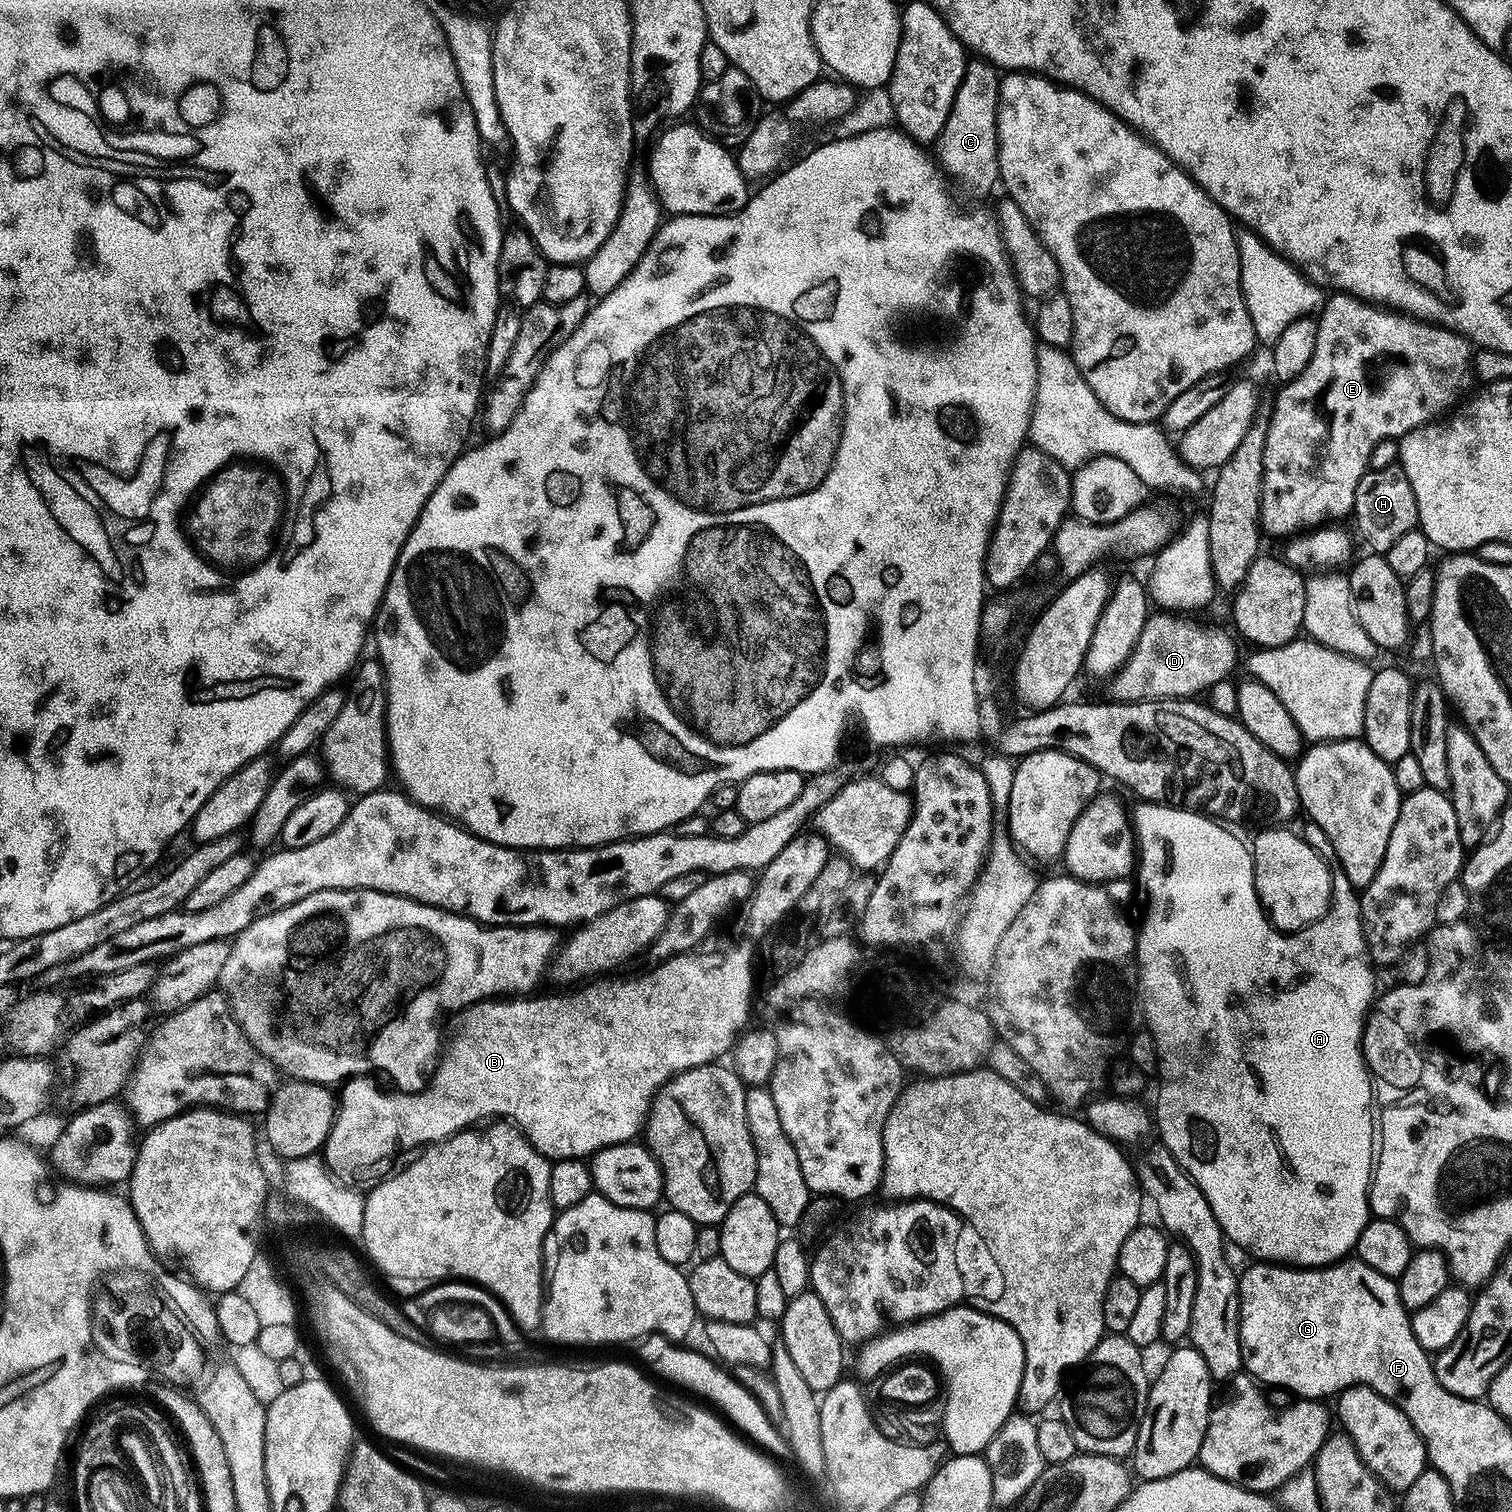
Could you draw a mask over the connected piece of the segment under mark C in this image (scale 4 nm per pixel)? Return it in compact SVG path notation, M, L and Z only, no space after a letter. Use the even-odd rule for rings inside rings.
M974 60L968 65L966 78L960 87L955 109L951 118L947 120L946 130L943 131L938 144L942 160L950 173L954 174L954 180L959 192L970 198L978 198L981 194L989 192L992 182L1000 180L1000 159L997 156L999 144L997 142L997 114L1002 99L1002 86L999 73L984 60Z

